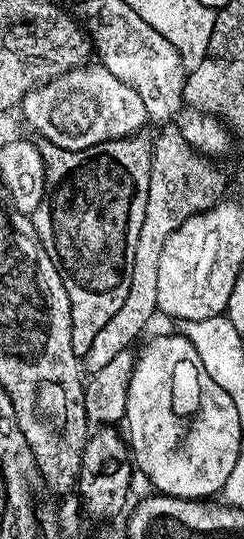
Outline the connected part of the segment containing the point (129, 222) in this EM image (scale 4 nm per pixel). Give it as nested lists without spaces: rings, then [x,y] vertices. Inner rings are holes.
[[[142,137],[117,138],[83,150],[65,150],[45,140],[37,143],[46,169],[46,196],[35,208],[32,221],[44,252],[48,252],[52,264],[56,264],[60,272],[64,292],[68,292],[72,312],[72,352],[79,356],[84,356],[88,348],[92,348],[92,340],[96,340],[100,328],[116,316],[120,304],[124,304],[124,296],[128,296],[132,256],[136,256],[136,239],[140,236],[140,224],[144,224],[154,155],[151,139]]]

